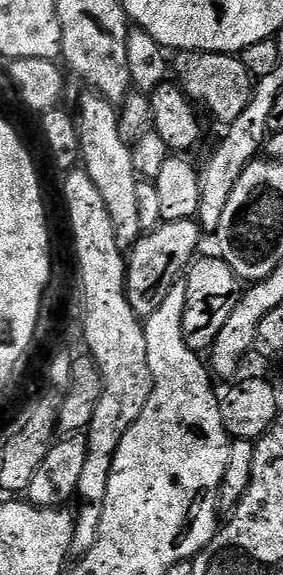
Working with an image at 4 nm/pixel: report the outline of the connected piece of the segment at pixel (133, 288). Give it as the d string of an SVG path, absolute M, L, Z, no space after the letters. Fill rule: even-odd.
M192 219L163 222L135 242L126 261L126 293L132 310L139 318L150 316L152 310L164 302L175 280L191 267L196 256L194 251L202 239L204 233L198 227L197 219Z

